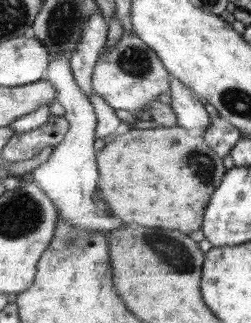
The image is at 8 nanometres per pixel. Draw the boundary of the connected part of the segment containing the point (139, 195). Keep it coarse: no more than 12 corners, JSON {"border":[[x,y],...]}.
{"border":[[178,125],[97,154],[122,222],[188,234],[227,172]]}

